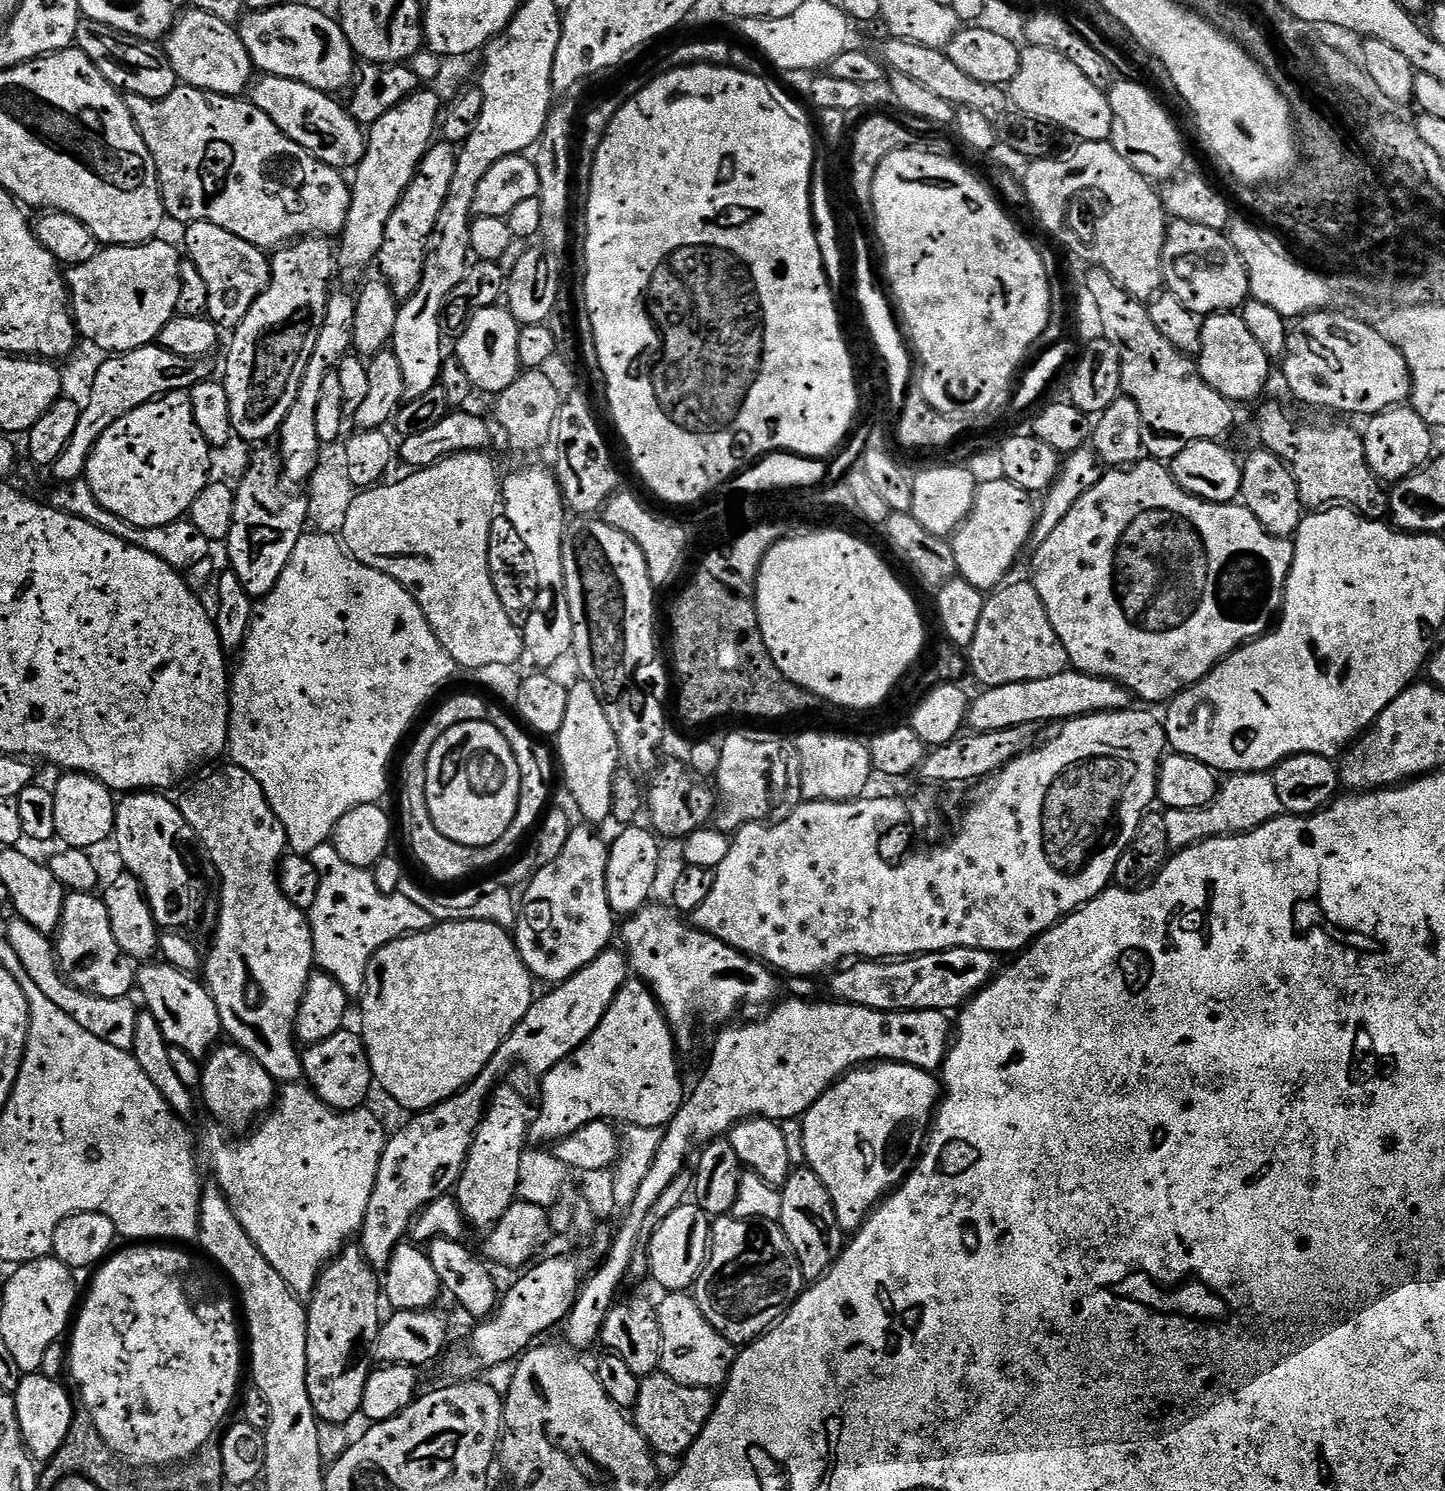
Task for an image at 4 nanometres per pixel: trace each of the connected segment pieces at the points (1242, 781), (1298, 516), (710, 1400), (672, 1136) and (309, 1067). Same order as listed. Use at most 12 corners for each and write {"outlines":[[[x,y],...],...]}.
{"outlines":[[[1238,772],[1215,802],[1163,815],[1177,853],[1285,815],[1269,773]],[[1263,446],[1243,461],[1239,499],[1270,535],[1306,515],[1288,463]],[[657,1370],[634,1423],[653,1453],[680,1458],[716,1408],[713,1389]],[[788,998],[728,1026],[562,1325],[600,1340],[642,1221],[698,1146],[803,1117],[873,1062],[943,1069],[943,1012]],[[341,1030],[302,1052],[317,1098],[338,1112],[369,1102],[363,1035]]]}

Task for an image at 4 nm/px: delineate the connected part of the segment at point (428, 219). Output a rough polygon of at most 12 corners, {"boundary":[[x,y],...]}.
{"boundary":[[433,143],[386,222],[379,275],[418,290],[457,149]]}

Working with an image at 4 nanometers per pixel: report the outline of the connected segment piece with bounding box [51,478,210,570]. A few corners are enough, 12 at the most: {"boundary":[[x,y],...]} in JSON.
{"boundary":[[87,479],[64,482],[51,503],[187,570],[209,559],[191,519],[139,528],[106,510]]}

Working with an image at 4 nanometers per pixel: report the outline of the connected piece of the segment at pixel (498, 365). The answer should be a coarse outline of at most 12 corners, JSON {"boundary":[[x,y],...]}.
{"boundary":[[504,306],[459,333],[468,380],[499,394],[515,382],[520,330]]}

